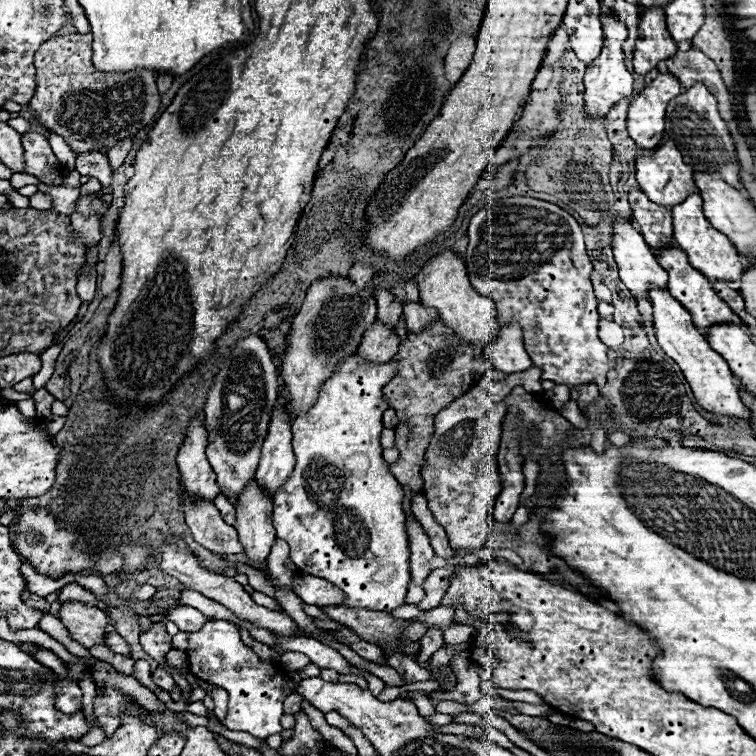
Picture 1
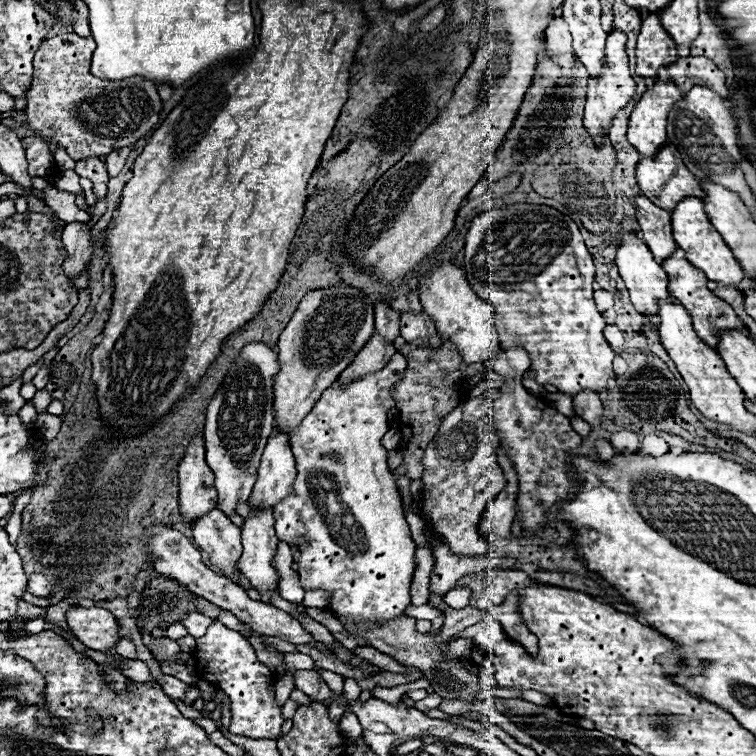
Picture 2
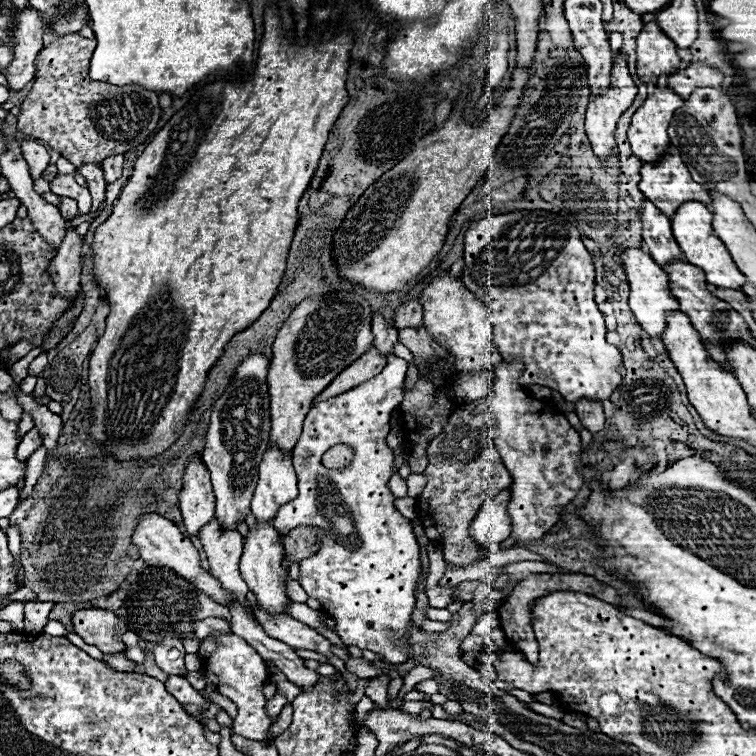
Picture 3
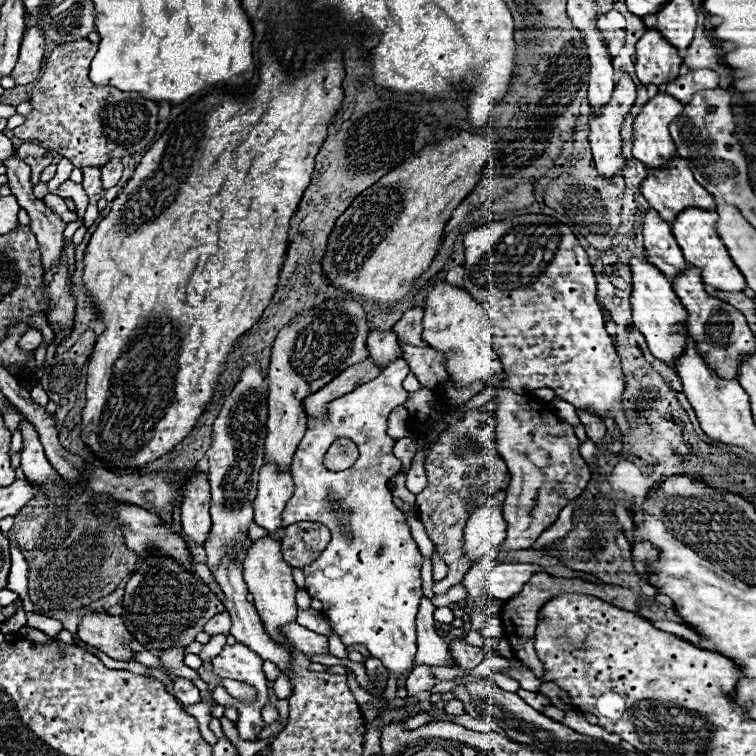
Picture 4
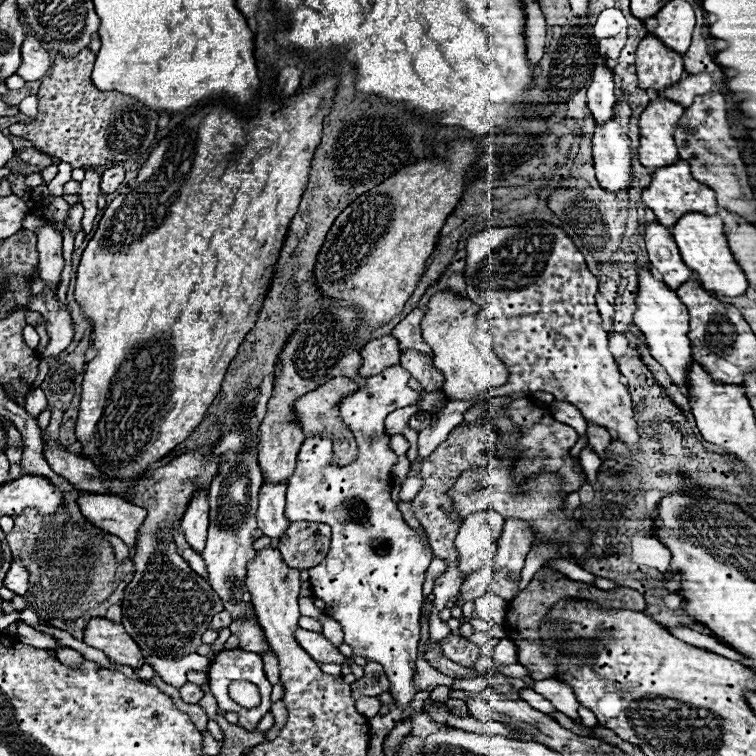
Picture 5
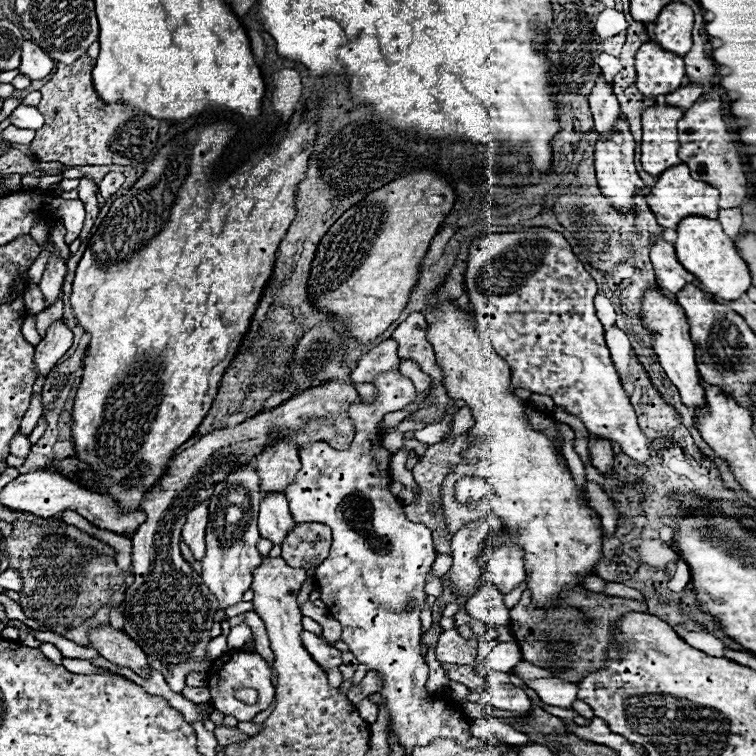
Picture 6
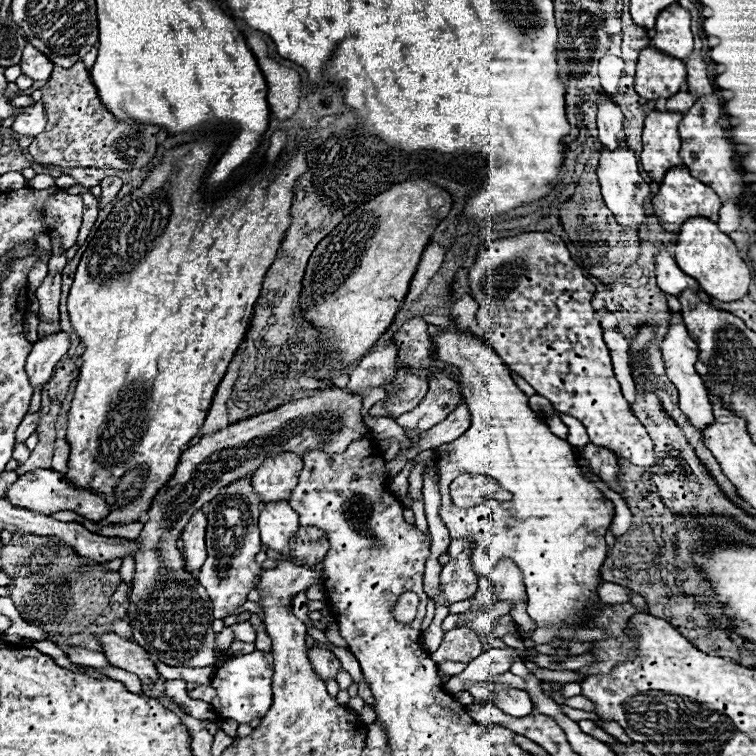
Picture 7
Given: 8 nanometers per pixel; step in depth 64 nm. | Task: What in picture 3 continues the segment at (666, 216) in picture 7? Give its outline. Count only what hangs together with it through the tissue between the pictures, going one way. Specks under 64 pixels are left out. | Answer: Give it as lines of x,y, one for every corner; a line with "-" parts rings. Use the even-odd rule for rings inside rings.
664,154
658,162
644,162
640,190
666,216
672,216
682,202
698,200
710,204
710,194
692,180
678,154

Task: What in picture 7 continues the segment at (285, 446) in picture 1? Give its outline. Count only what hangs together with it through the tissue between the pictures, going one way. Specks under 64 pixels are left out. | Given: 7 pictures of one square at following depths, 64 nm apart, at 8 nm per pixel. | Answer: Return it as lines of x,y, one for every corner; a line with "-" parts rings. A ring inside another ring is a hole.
270,502
264,504
260,512
260,536
262,544
270,550
280,550
284,556
288,554
288,542
298,530
298,516
290,510
288,502

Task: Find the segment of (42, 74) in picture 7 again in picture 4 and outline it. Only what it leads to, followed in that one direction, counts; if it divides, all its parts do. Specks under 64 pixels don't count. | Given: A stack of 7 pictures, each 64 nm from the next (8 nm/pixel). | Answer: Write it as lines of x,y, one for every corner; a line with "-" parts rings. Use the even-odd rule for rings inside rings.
36,22
26,26
24,36
22,36
22,44
20,44
20,58
14,66
14,70
10,72
10,76
14,78
14,82
18,86
26,86
32,80
36,80
40,74
40,68
44,64
44,58
46,58
42,30
34,24

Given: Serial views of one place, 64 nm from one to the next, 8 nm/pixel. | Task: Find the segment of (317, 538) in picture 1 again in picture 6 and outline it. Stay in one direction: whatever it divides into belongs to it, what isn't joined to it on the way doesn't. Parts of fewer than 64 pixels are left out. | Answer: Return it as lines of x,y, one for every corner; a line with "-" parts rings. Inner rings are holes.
400,370
382,372
382,374
378,374
378,376
372,380
372,384
374,384
376,390
378,390
374,402
368,402
368,404
366,404
366,402
360,398
358,402
350,404
350,408
348,408
348,416
350,416
350,420
354,422
354,428
356,428
356,438
354,438
350,450
348,450
348,452
336,452
336,450
330,448
326,442
308,442
308,444
304,444
304,446
300,448
300,464
302,464
302,466
300,466
300,470
298,470
298,474
296,474
296,478
294,478
294,482
284,490
284,494
286,494
288,504
290,504
290,514
292,514
292,518
294,518
296,522
320,522
320,524
326,524
326,526
332,528
332,548
330,548
330,554
328,554
328,558
326,558
318,568
314,568
314,574
312,574
312,576
314,576
316,588
318,588
318,592
320,592
320,600
324,600
328,612
342,624
342,640
348,644
350,652
358,658
358,662
366,664
366,668
376,670
376,672
382,676
384,688
380,690
380,694
386,698
386,704
384,704
384,706
390,710
392,730
398,734
398,740
400,740
400,744
406,748
406,754
410,754
410,750
412,750
414,746
426,746
426,744
430,744
430,740
434,740
434,738
458,738
462,746
480,746
480,740
468,732
468,726
466,726
468,718
466,718
462,712
456,712
456,706
454,706
450,700
424,692
424,686
426,686
426,680
428,680
428,666
426,666
426,660
422,660
422,656
420,656
420,612
422,612
422,604
424,604
424,600
426,600
426,592
424,592
426,574
428,574
430,568
432,568
432,562
434,562
434,558
436,558
436,550
434,550
434,546
432,546
432,534
430,534
430,530
428,530
426,526
422,526
422,524
414,524
414,522
406,520
404,510
402,510
402,502
400,502
396,496
392,496
392,492
390,492
390,482
392,482
392,480
390,480
388,468
390,468
392,454
382,446
382,434
378,432
378,424
382,422
384,414
394,412
394,410
402,410
404,406
412,404
412,402
418,398
418,392
416,392
414,384
410,382
410,378
402,376
-
384,550
386,550
386,552
384,552
-
410,602
414,602
414,608
412,608
412,610
408,610
408,604
410,604

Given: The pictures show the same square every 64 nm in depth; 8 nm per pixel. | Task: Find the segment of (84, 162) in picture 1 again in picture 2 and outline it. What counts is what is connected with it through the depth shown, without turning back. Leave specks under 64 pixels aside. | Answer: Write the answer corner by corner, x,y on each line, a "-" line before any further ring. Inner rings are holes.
84,158
84,160
78,160
78,162
76,162
76,168
74,168
74,170
76,170
80,176
92,180
96,200
100,200
100,198
106,196
108,180
110,180
110,178
108,178
108,170
106,170
104,160
100,160
100,158

